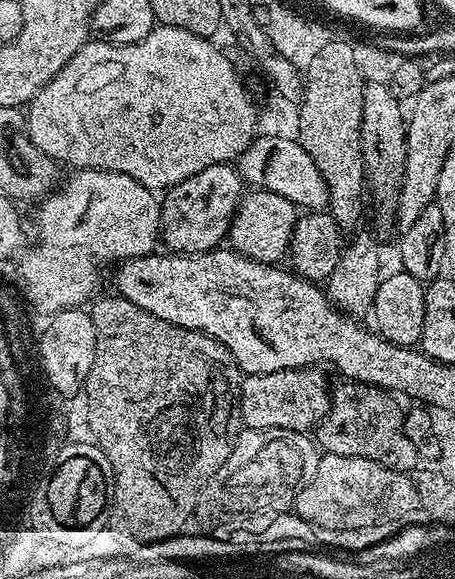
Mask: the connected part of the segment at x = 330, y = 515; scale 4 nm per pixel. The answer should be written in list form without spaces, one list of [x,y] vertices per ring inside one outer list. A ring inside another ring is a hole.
[[[324,452],[314,470],[314,478],[310,478],[310,482],[296,496],[294,512],[295,515],[312,524],[317,533],[323,534],[322,540],[324,538],[326,543],[333,544],[336,548],[359,550],[372,547],[399,535],[408,527],[409,521],[418,516],[416,509],[420,507],[417,503],[419,496],[418,491],[413,491],[409,484],[411,477],[409,473],[390,470],[370,458]]]

